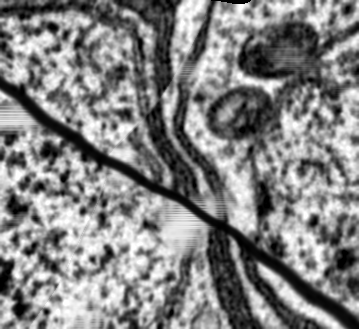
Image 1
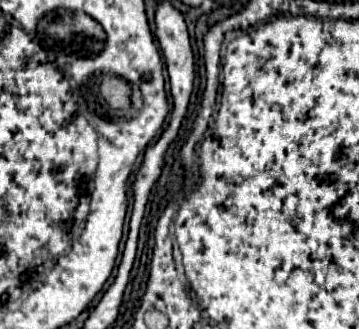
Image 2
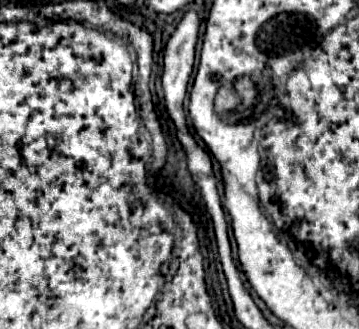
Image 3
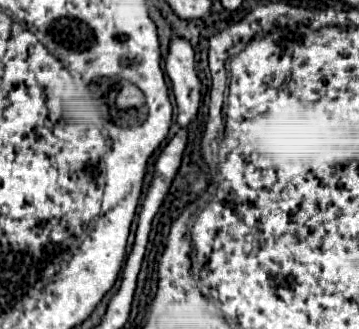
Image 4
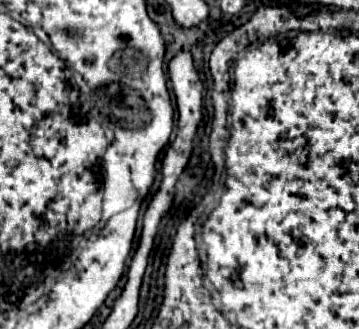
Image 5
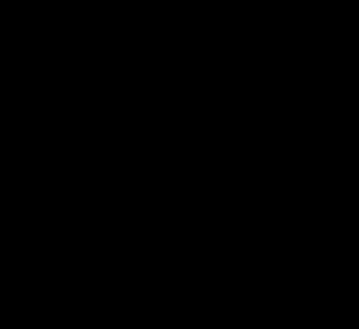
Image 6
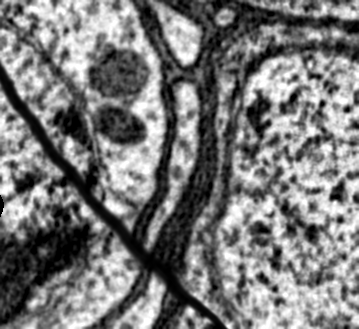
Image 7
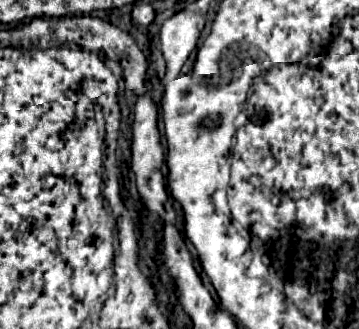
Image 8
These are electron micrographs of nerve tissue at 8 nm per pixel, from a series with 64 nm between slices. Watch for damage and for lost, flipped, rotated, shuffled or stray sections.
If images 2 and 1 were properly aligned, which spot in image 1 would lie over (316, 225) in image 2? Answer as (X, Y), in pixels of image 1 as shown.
(56, 202)

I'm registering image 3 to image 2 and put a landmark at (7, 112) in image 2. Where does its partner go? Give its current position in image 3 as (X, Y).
(351, 112)

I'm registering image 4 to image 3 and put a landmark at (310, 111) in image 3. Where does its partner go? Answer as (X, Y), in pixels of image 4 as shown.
(48, 111)

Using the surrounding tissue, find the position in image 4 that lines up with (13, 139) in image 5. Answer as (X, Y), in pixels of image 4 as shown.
(13, 139)

